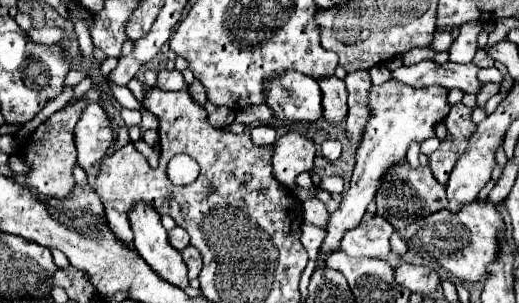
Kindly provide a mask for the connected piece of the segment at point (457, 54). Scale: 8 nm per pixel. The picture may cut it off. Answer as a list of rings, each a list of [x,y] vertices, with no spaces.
[[[470,21],[466,25],[462,25],[458,39],[450,45],[448,53],[450,53],[450,61],[454,63],[468,63],[472,61],[474,53],[476,53],[476,37],[482,31],[482,23]]]

